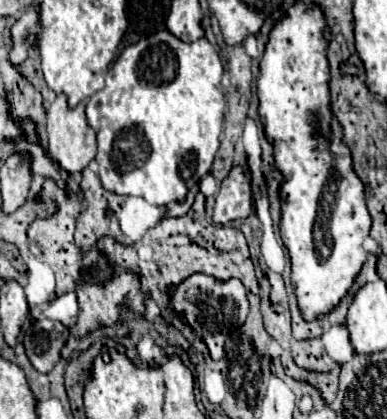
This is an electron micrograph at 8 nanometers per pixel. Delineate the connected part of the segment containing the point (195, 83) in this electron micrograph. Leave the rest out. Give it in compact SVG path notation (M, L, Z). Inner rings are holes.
M169 30L155 32L127 46L107 72L105 88L95 92L87 102L87 120L97 132L99 178L115 194L141 196L149 204L167 206L183 200L191 186L211 170L213 156L219 148L219 134L225 120L225 94L221 90L223 64L219 52L207 38L183 42Z

